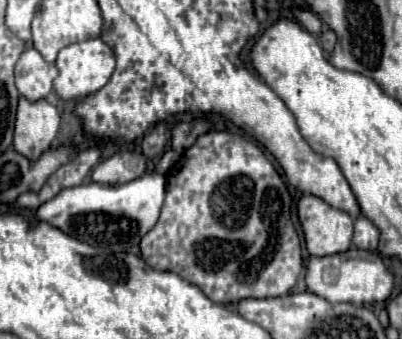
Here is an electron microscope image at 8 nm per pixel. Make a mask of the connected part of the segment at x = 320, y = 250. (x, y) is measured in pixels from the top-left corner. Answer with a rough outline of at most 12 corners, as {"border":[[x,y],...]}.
{"border":[[315,195],[297,213],[311,257],[351,247],[355,219]]}

